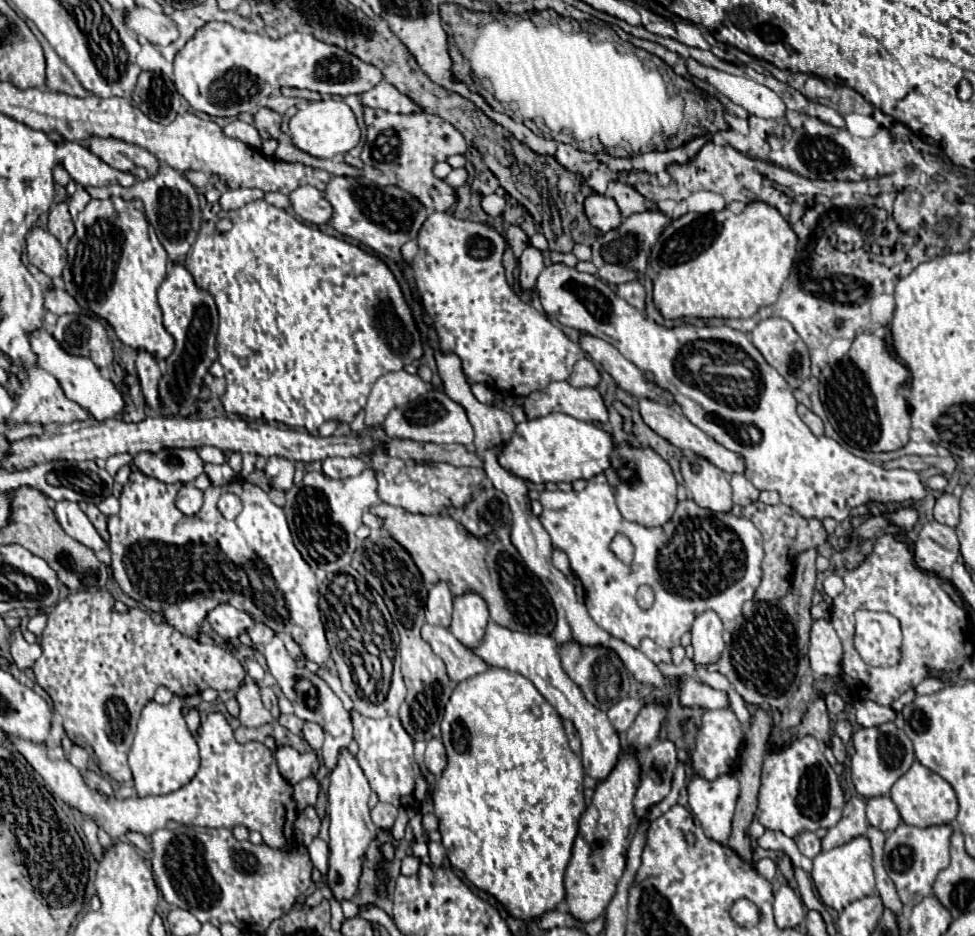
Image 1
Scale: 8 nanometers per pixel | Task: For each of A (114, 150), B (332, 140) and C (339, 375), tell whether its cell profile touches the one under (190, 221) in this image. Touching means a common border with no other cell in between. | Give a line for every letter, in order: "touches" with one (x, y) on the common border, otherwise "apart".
A: touches (151, 176)
B: apart
C: touches (193, 242)

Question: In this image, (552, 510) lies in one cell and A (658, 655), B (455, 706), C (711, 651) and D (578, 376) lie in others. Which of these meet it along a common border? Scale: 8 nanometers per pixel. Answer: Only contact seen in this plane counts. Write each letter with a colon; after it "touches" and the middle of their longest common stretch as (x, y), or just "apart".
A: touches (654, 642)
B: apart
C: touches (702, 612)
D: apart

